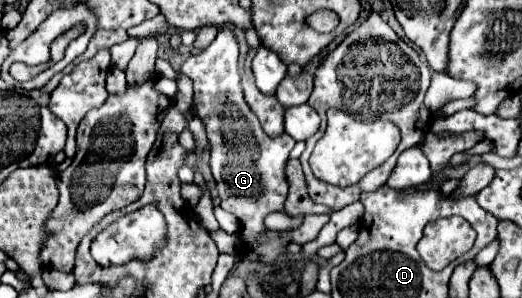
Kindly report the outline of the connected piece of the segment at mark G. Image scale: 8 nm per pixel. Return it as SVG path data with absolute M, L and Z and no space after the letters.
M221 28L217 38L201 50L199 54L185 60L181 72L191 78L195 88L195 114L207 126L207 138L211 144L211 170L217 180L221 208L235 214L241 222L241 236L245 240L247 256L251 260L259 260L263 264L275 260L279 254L287 252L287 240L275 238L265 242L255 242L255 236L265 232L263 218L269 212L281 212L283 202L287 198L287 180L285 180L285 164L289 160L289 152L295 146L291 136L283 134L279 138L269 138L259 120L253 116L251 108L245 104L241 90L241 72L239 72L239 44L229 28Z

